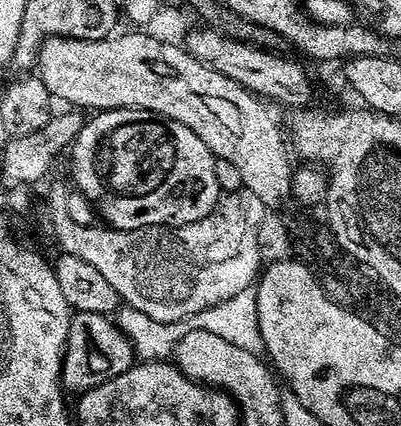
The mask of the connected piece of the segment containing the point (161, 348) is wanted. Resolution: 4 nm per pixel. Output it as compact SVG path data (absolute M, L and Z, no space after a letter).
M251 289L240 291L233 298L225 302L216 303L215 306L207 307L192 315L188 320L182 319L179 322L159 322L154 315L148 315L145 311L139 310L132 305L122 306L115 317L115 322L122 332L128 336L133 345L134 354L143 361L163 361L168 358L187 332L201 330L214 333L215 336L231 341L241 349L251 353L252 356L263 357L265 346L262 341L262 333L258 328L258 313L256 292Z

